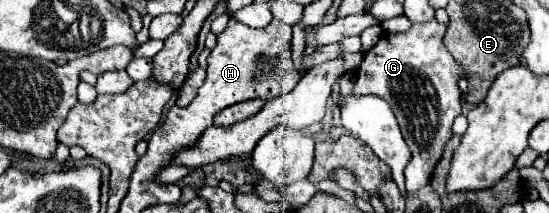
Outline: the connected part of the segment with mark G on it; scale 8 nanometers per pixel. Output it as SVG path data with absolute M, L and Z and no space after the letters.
M433 18L425 24L413 24L407 32L385 32L365 54L353 88L357 94L375 94L389 102L403 138L413 152L413 158L405 168L407 192L413 196L429 184L433 168L441 160L447 140L453 136L451 124L455 116L461 114L459 78L469 76L463 66L445 50L445 30L447 24L441 24L437 18Z

